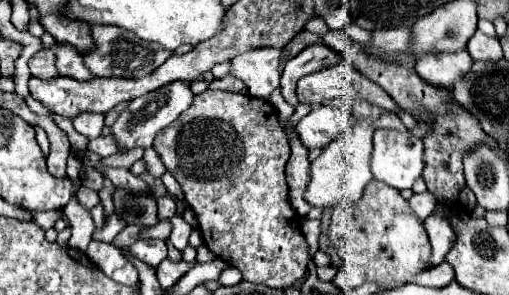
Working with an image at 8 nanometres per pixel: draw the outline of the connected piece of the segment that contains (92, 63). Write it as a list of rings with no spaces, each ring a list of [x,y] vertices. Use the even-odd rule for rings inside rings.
[[[92,27],[90,35],[94,39],[94,49],[86,51],[82,55],[82,61],[94,77],[128,77],[128,79],[146,77],[172,55],[170,51],[160,51],[156,43],[146,43],[138,39],[130,31],[120,31],[120,27],[118,29],[116,27]]]

